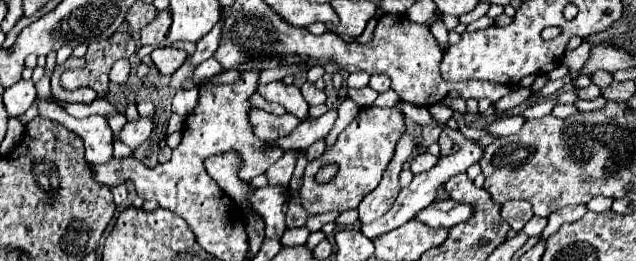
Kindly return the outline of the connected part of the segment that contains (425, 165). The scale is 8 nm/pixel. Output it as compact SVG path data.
M421 153L421 155L417 155L417 157L411 159L409 169L411 169L413 175L417 175L417 173L421 173L421 171L429 171L437 161L439 161L439 159L433 157L431 153Z

